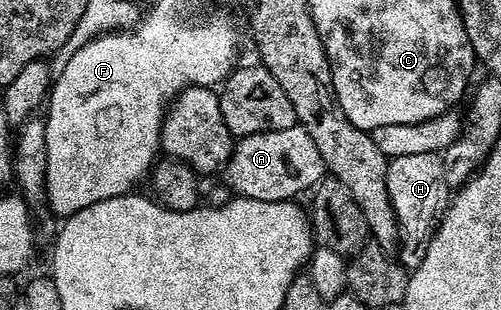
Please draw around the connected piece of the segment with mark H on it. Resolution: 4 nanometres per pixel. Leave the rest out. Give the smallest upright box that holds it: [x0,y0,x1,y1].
[386,153,448,271]

